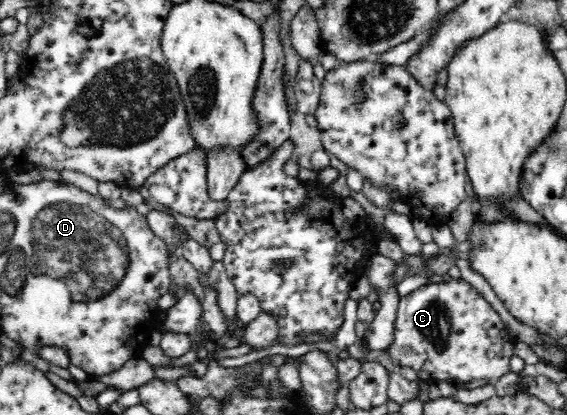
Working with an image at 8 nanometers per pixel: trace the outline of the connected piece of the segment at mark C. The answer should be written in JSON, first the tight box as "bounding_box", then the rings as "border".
{"bounding_box":[388,279,515,383],"border":[[[450,279],[430,282],[419,286],[399,300],[394,321],[395,333],[388,354],[394,365],[412,367],[418,372],[418,380],[435,383],[438,380],[471,381],[487,378],[491,383],[510,373],[509,362],[512,358],[512,346],[515,338],[508,335],[504,322],[496,310],[465,279]]]}

